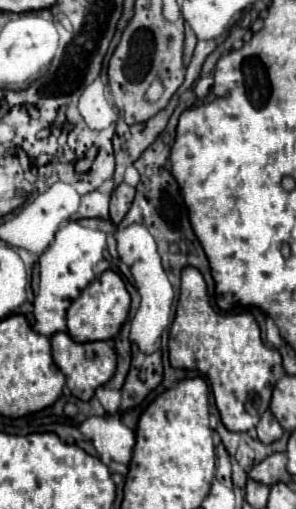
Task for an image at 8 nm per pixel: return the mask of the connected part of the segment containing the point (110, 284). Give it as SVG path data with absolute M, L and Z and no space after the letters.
M106 270L102 276L98 276L94 282L90 282L88 288L82 290L82 294L70 304L66 312L66 326L68 326L68 336L74 342L94 342L94 340L110 340L118 334L120 326L128 318L128 308L130 308L130 294L122 282L122 278Z

